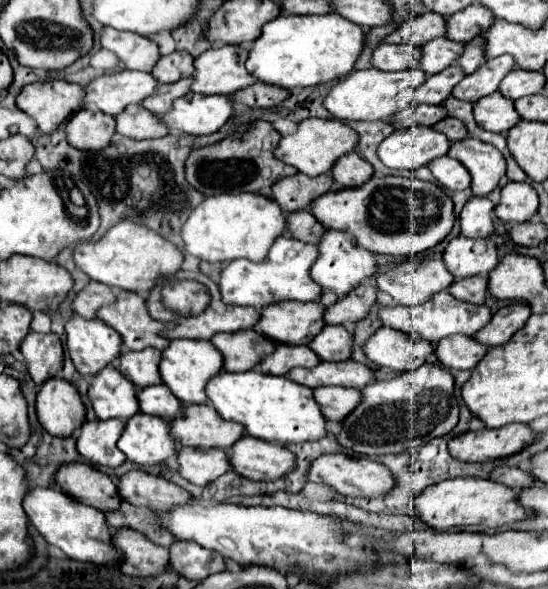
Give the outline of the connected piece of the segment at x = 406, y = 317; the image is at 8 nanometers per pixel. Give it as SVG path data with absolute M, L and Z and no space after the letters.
M436 292L426 304L420 306L388 306L388 308L380 308L378 312L378 318L382 320L384 326L408 332L412 336L420 336L422 340L430 340L432 344L452 334L472 336L474 332L478 332L478 328L484 328L488 324L490 316L492 314L484 304L468 304L450 296L448 292Z

